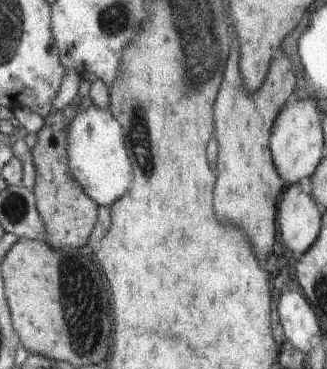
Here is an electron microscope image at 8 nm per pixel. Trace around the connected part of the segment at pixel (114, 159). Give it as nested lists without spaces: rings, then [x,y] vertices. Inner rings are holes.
[[[94,104],[70,119],[68,161],[72,177],[84,187],[84,193],[98,206],[110,206],[124,197],[124,193],[128,193],[132,183],[132,167],[126,155],[122,125],[109,109],[98,109]]]

